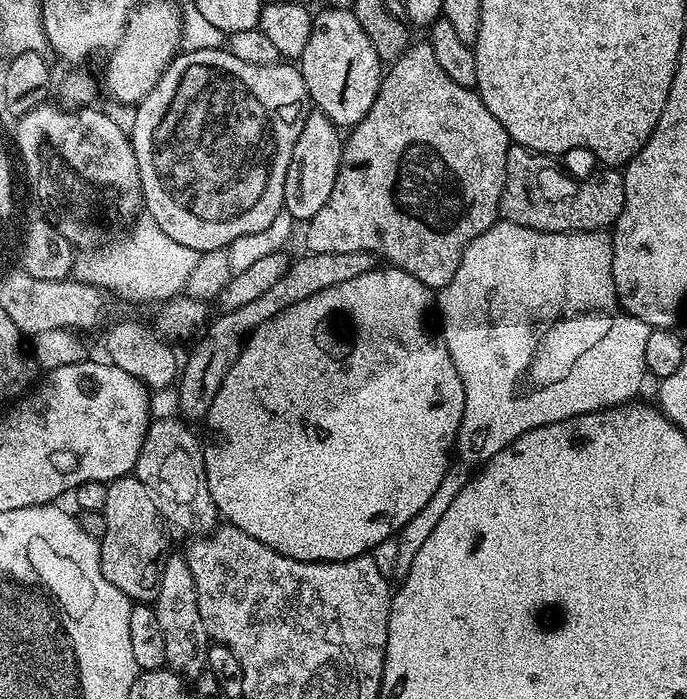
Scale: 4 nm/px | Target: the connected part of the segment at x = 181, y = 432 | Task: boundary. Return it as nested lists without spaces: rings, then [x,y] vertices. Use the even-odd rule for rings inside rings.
[[[175,418],[176,420],[156,420],[153,419],[148,425],[148,429],[145,432],[145,440],[142,442],[141,453],[138,454],[136,467],[134,469],[134,475],[142,482],[142,486],[146,486],[146,491],[150,493],[150,498],[154,501],[154,506],[158,506],[160,515],[164,517],[165,521],[169,525],[172,524],[176,528],[181,528],[184,532],[192,532],[193,537],[205,535],[212,531],[213,528],[217,527],[218,524],[218,513],[214,506],[214,498],[210,498],[210,486],[206,482],[206,466],[204,465],[204,449],[201,441],[196,441],[196,436],[191,432],[189,425],[185,423],[183,419]]]

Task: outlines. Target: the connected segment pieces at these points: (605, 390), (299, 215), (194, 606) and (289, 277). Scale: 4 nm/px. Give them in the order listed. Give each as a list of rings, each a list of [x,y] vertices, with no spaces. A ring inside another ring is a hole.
[[[505,219],[492,224],[490,230],[478,234],[478,238],[474,238],[474,242],[466,246],[462,262],[458,262],[458,270],[454,270],[454,278],[450,278],[448,285],[438,292],[440,324],[444,327],[442,339],[450,350],[450,358],[454,358],[454,370],[458,370],[458,378],[462,378],[466,394],[464,413],[454,449],[457,461],[460,459],[466,467],[475,469],[487,464],[490,458],[494,458],[494,454],[510,447],[519,436],[538,426],[562,422],[566,418],[574,418],[587,412],[603,412],[605,408],[618,408],[639,397],[636,395],[639,394],[644,380],[646,381],[646,341],[650,339],[652,327],[642,322],[642,318],[634,318],[621,308],[620,301],[616,299],[616,287],[612,277],[613,262],[612,238],[607,231],[539,232],[533,228],[511,224]]]
[[[309,111],[306,122],[302,126],[302,134],[298,134],[298,142],[294,142],[294,154],[290,154],[290,170],[286,170],[286,190],[284,191],[284,210],[291,214],[296,222],[307,222],[322,206],[326,206],[326,198],[330,198],[330,190],[334,190],[334,182],[338,178],[338,170],[344,153],[344,140],[341,129],[337,128],[326,114]]]
[[[165,555],[164,569],[160,571],[160,585],[154,601],[158,614],[158,626],[162,626],[162,638],[166,641],[166,665],[173,672],[185,678],[194,678],[206,671],[206,654],[210,637],[198,614],[198,594],[194,586],[194,576],[183,555]]]
[[[308,252],[303,255],[297,260],[295,257],[289,263],[286,274],[282,274],[282,278],[278,278],[278,282],[274,282],[274,286],[269,286],[258,298],[246,302],[246,306],[238,306],[238,310],[220,312],[217,320],[215,317],[207,325],[203,335],[191,345],[191,347],[193,346],[192,353],[189,354],[185,364],[183,361],[182,371],[178,376],[181,412],[179,415],[185,421],[203,421],[207,417],[210,406],[214,402],[214,394],[218,394],[228,373],[228,367],[236,361],[238,354],[244,349],[245,339],[251,336],[254,330],[258,330],[258,326],[262,326],[262,322],[270,322],[270,318],[274,318],[282,310],[302,302],[302,298],[310,298],[310,294],[318,294],[318,290],[338,286],[338,282],[350,282],[350,278],[358,278],[358,274],[366,274],[378,264],[377,257],[373,256],[371,252],[355,252],[354,254]]]

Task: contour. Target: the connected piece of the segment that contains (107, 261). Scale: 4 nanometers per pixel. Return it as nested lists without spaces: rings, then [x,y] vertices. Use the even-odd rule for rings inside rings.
[[[137,215],[132,226],[128,240],[105,243],[95,250],[85,251],[88,252],[85,256],[77,255],[74,260],[75,275],[105,293],[117,292],[124,300],[167,302],[181,295],[200,254],[190,250],[190,246],[178,246],[178,242],[168,237],[152,216]]]

